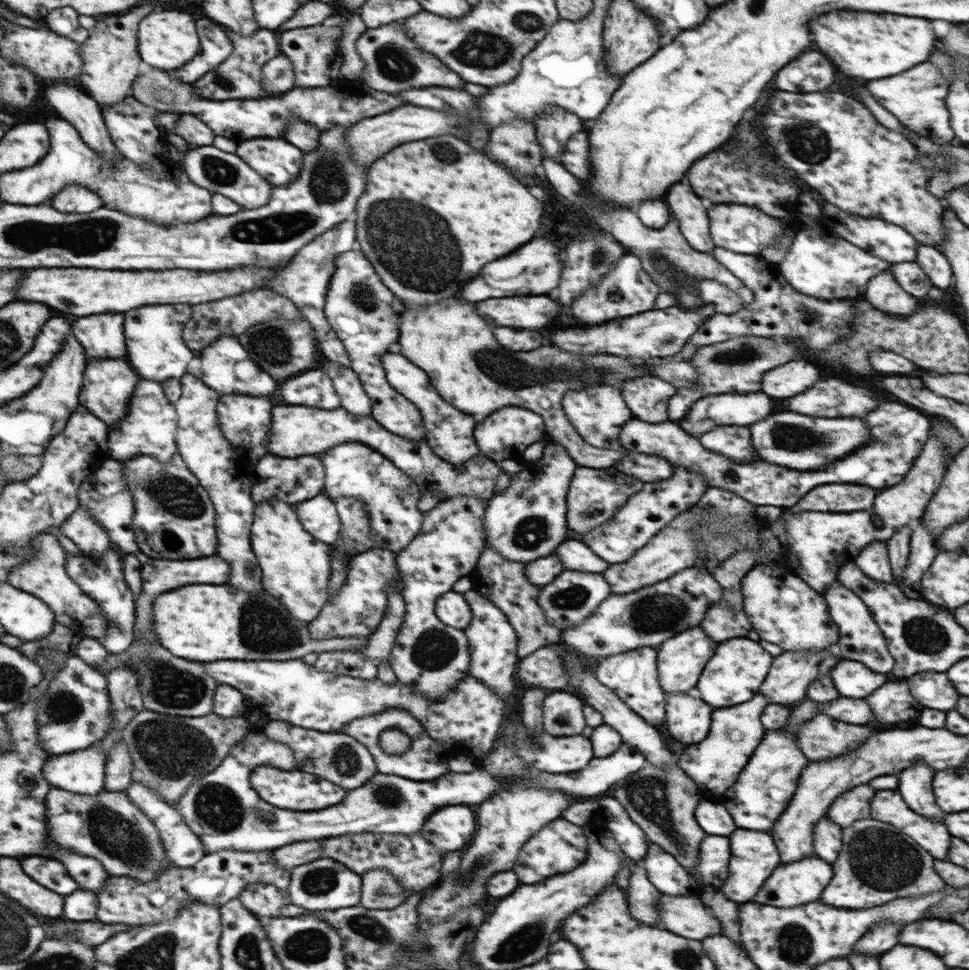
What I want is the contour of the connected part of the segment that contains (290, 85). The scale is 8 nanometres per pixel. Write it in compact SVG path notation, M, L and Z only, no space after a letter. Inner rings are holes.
M284 53L268 60L262 68L262 89L270 96L286 94L296 87L294 63Z

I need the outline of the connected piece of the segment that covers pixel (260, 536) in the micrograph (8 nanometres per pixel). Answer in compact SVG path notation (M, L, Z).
M270 498L254 507L251 547L262 570L264 589L280 599L292 617L312 622L329 599L331 545L314 538L302 528L293 505Z

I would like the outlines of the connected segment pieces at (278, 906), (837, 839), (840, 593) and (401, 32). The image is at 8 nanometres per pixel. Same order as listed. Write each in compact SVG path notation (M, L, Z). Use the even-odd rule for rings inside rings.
M254 882L242 891L238 898L243 906L260 917L278 918L287 906L287 894L283 894L278 886Z
M820 818L814 824L814 833L812 836L815 854L827 864L832 865L842 851L843 839L840 826L830 820L830 818Z
M837 579L821 594L826 599L830 616L838 625L840 638L837 645L840 647L842 658L861 662L877 673L886 674L892 671L895 664L894 657L888 651L886 637L876 624L866 603Z
M390 22L374 29L366 29L356 40L356 50L364 59L364 76L356 78L355 86L358 88L374 88L380 92L400 92L420 86L448 86L448 88L464 88L464 80L448 66L444 66L432 54L422 52L418 43L408 38L406 30L398 22Z

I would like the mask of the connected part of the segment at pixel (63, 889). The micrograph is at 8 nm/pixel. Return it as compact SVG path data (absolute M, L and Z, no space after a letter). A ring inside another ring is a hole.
M30 856L21 858L21 868L27 876L34 879L38 884L50 888L52 892L58 894L72 894L78 890L78 884L66 874L65 866L53 858L40 858L40 856Z

